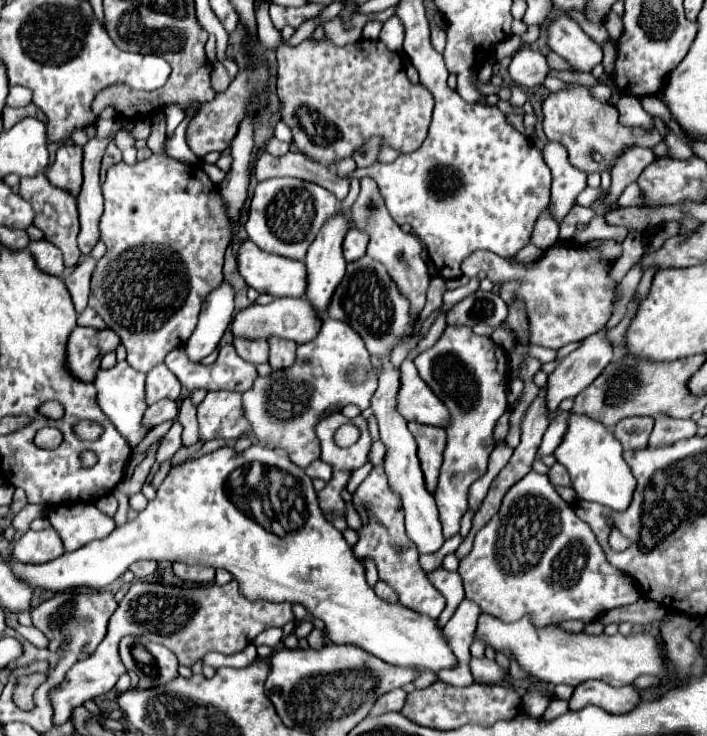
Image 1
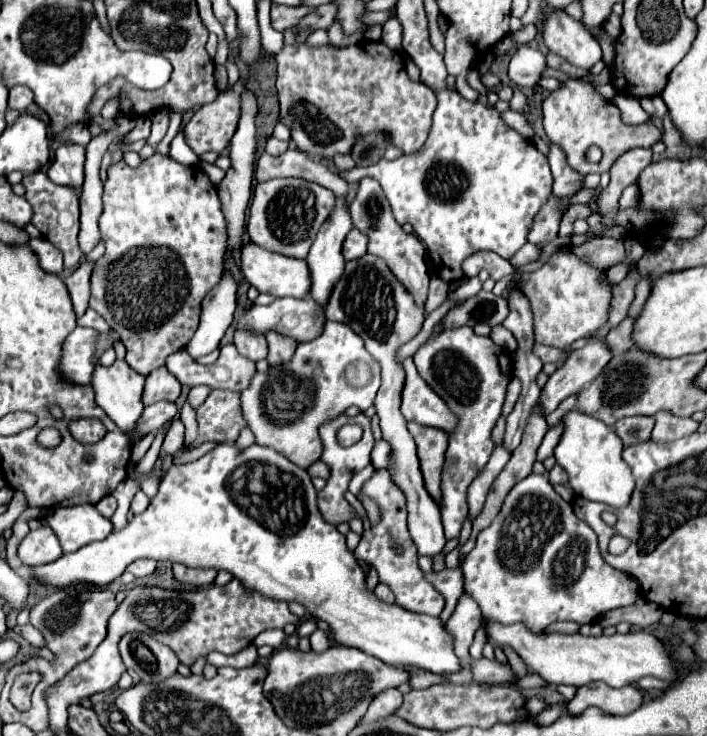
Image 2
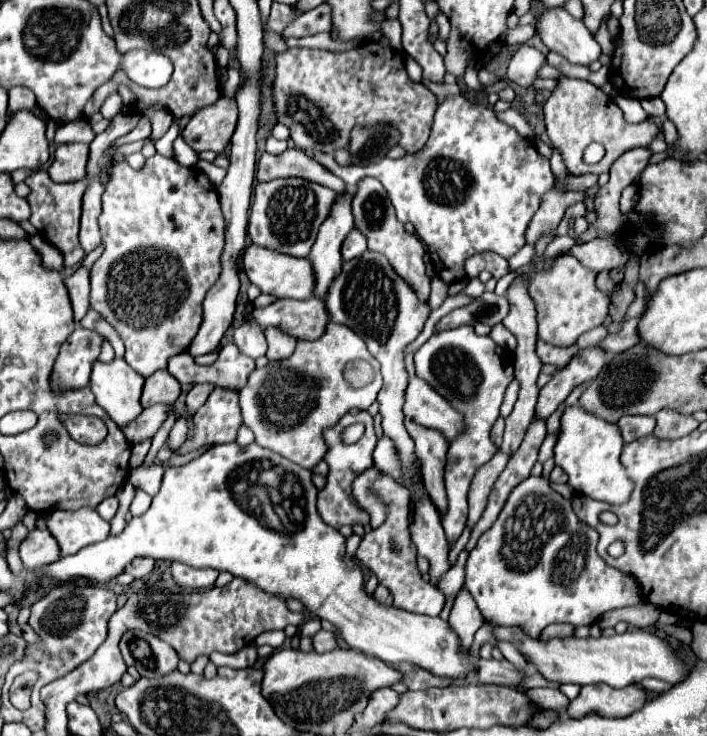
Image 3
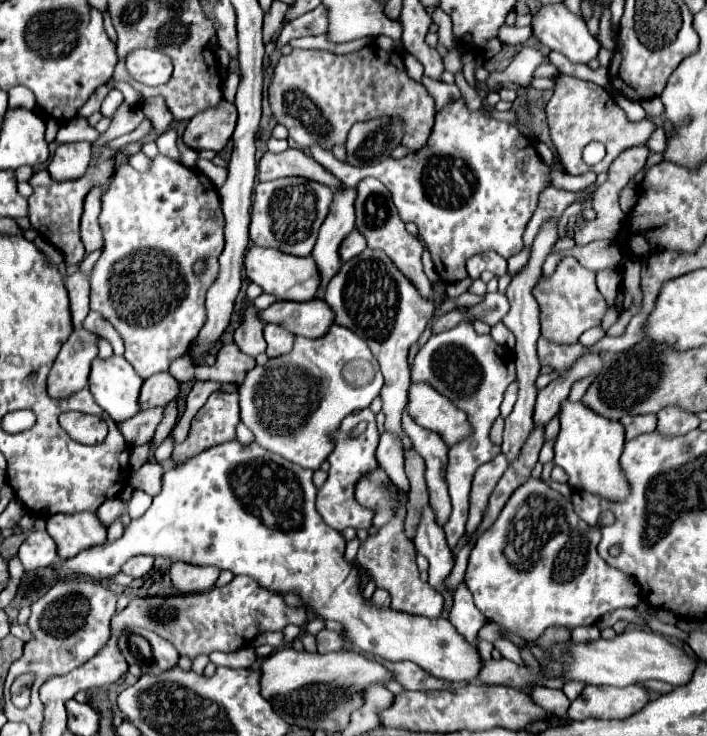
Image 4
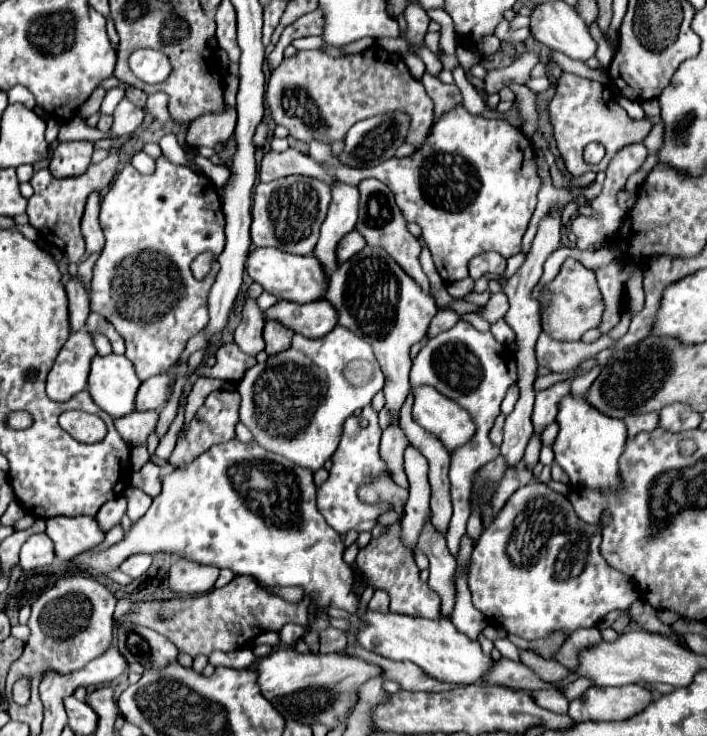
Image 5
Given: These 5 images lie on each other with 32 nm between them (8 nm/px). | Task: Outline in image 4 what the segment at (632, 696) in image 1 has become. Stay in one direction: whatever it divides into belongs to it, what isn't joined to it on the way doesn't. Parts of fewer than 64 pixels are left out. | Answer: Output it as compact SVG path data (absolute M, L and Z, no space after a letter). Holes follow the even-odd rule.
M642 684L624 688L612 686L586 686L582 694L570 704L568 718L628 718L642 710L648 702L648 690Z

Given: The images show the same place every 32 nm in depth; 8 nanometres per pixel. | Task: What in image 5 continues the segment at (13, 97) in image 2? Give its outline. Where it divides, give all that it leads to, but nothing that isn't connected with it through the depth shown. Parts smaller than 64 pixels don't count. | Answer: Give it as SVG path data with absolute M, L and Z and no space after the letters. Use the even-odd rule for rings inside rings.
M14 86L12 90L8 90L8 100L10 100L10 104L24 104L30 110L36 106L32 92L24 86Z

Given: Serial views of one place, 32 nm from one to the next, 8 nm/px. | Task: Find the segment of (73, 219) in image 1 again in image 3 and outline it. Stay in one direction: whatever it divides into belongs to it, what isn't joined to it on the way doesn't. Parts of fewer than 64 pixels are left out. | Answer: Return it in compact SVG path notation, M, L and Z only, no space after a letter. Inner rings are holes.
M36 170L24 182L30 188L26 200L32 208L30 216L32 226L40 232L42 238L46 238L64 254L64 268L78 266L84 258L84 250L80 248L78 242L78 224L80 224L80 204L82 204L82 194L86 190L86 180L82 180L80 184L54 184L46 170Z

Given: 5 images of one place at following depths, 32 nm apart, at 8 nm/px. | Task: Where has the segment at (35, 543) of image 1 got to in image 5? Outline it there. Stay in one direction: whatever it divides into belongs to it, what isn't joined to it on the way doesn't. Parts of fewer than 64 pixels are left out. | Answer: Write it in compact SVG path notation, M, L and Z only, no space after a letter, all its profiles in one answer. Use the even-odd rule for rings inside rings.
M46 532L40 534L32 534L20 550L20 564L22 568L34 570L34 568L42 568L42 566L50 566L54 562L56 554L54 554L54 544L48 538Z

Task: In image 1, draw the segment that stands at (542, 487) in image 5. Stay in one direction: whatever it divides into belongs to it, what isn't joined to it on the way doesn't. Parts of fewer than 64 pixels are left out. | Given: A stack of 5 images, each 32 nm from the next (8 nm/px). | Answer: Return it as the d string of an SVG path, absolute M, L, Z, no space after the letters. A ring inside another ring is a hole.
M534 470L506 492L500 510L476 534L472 552L460 560L458 574L462 578L466 598L476 602L482 612L510 622L530 614L534 624L540 626L564 620L592 622L598 614L634 604L642 596L636 580L608 562L604 550L596 542L594 532L576 516L574 506L558 496L548 476Z

